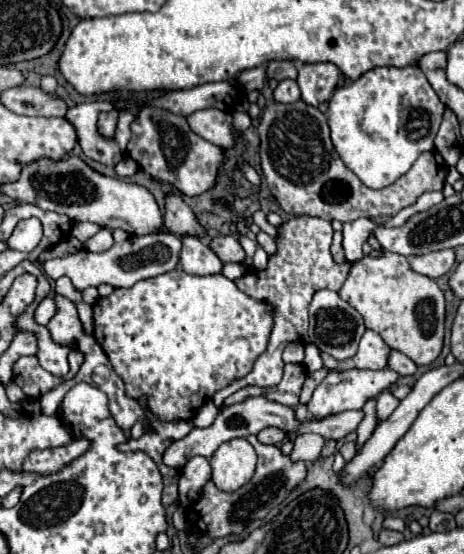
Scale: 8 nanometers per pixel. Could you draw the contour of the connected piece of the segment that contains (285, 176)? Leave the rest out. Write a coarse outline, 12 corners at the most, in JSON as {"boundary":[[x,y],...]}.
{"boundary":[[272,103],[262,173],[288,215],[396,215],[446,181],[432,149],[368,189],[342,163],[324,113]]}

